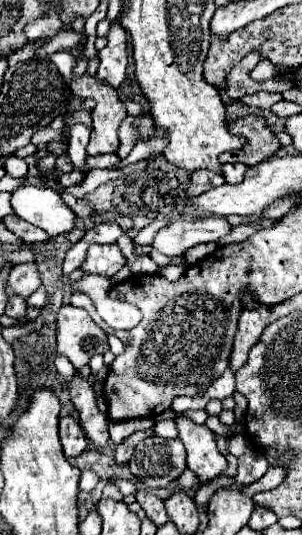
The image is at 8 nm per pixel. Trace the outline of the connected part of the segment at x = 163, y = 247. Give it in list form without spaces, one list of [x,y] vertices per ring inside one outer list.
[[[211,217],[211,219],[197,219],[197,221],[183,221],[171,219],[167,227],[163,227],[155,237],[151,247],[167,257],[181,257],[187,249],[195,247],[197,243],[219,241],[231,231],[227,219]]]

